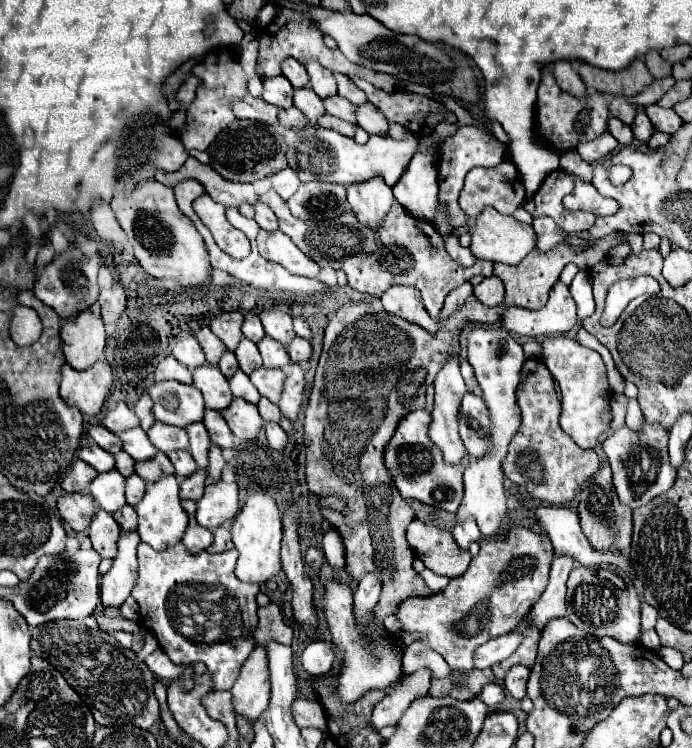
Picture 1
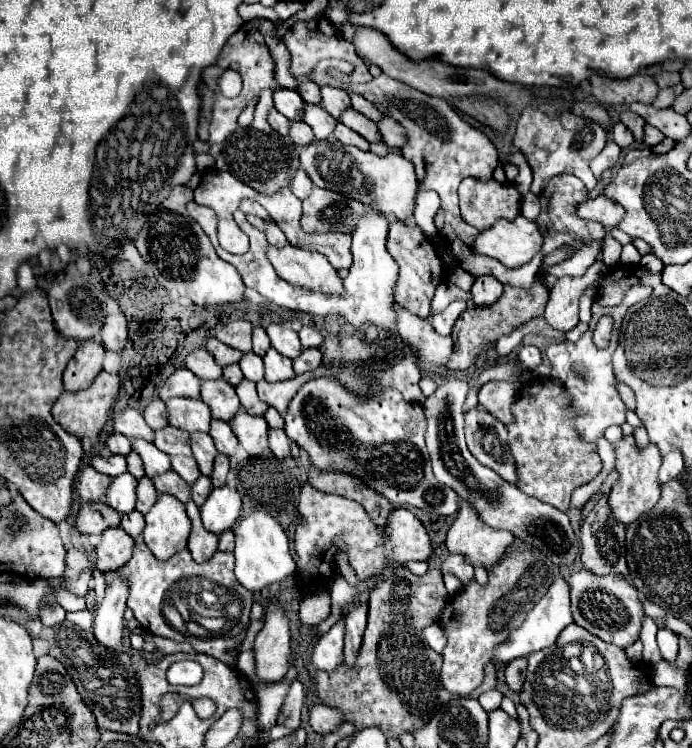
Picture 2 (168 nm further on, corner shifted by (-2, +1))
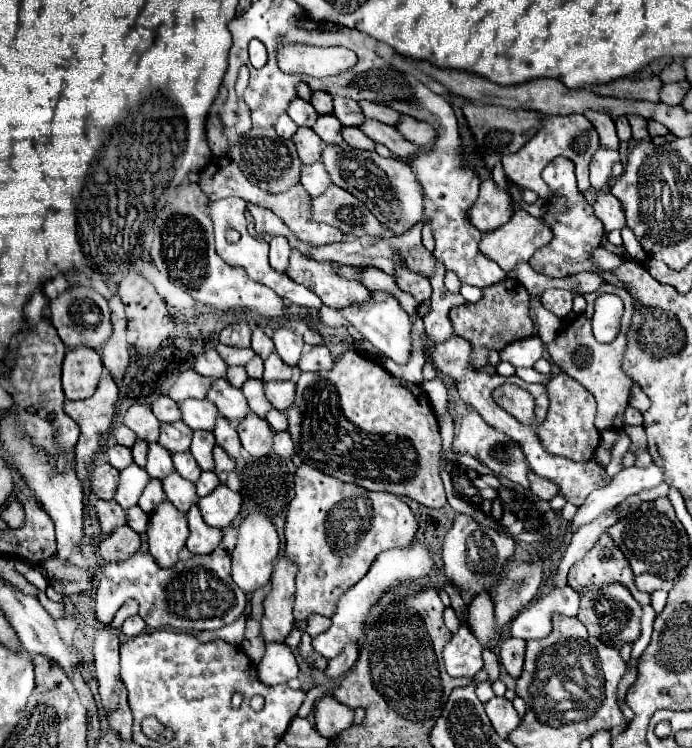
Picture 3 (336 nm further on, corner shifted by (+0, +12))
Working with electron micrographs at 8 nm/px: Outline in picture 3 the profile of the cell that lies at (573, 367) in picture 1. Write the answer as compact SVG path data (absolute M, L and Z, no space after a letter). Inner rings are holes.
M603 284L597 292L593 294L585 294L587 300L587 310L585 316L581 315L559 332L559 336L547 344L547 350L551 354L551 360L573 380L577 380L579 384L583 384L597 400L597 418L595 418L595 428L599 432L603 430L621 430L623 428L623 410L629 406L629 388L631 388L631 378L625 376L625 372L621 370L621 360L623 360L623 350L627 346L625 340L625 332L631 324L631 312L633 312L633 300L629 296L627 290L611 286L611 284ZM601 294L617 294L623 302L625 302L625 312L623 312L623 322L621 322L621 332L619 336L609 342L609 344L599 344L593 338L591 332L591 314L593 314L593 300Z

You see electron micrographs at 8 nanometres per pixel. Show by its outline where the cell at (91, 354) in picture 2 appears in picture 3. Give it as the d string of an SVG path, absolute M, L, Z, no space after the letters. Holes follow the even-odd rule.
M87 346L69 348L63 360L63 392L69 400L89 398L103 372L99 352Z

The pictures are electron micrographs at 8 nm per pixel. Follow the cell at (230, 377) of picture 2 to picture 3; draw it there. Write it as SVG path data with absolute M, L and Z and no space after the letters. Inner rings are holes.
M227 368L227 380L233 384L233 386L237 386L237 388L241 388L243 386L243 382L247 380L249 376L247 376L247 372L245 372L245 368Z

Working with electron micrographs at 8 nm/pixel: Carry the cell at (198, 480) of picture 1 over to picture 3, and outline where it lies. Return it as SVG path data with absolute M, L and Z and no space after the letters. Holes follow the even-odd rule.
M201 472L201 478L197 480L195 486L197 486L197 496L207 496L219 486L219 478L215 476L215 472Z

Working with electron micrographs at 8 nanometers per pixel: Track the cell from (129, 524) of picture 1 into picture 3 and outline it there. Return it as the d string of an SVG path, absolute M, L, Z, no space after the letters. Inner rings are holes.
M131 506L129 510L127 510L127 524L135 530L135 532L145 532L145 528L147 528L147 514L139 508L139 506Z

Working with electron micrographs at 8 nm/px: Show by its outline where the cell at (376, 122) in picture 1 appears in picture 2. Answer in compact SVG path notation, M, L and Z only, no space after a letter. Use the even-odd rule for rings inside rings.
M383 117L379 123L379 131L383 135L383 141L387 143L387 147L391 149L401 149L407 143L407 135L405 129L391 117Z

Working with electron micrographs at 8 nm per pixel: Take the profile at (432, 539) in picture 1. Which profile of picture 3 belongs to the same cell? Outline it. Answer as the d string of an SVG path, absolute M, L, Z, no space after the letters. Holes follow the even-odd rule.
M299 466L295 472L295 498L287 510L287 524L285 524L285 552L293 564L297 564L297 594L295 594L295 620L305 620L309 614L323 614L331 616L337 604L337 598L347 592L353 584L357 584L365 572L375 562L379 552L401 548L413 544L417 534L417 518L413 516L411 508L397 498L395 494L387 492L369 492L359 488L357 484L339 482L311 466Z

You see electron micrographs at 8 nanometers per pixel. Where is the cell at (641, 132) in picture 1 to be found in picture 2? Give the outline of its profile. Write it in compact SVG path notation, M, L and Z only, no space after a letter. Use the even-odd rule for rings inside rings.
M647 125L645 127L645 145L649 145L649 147L653 147L653 145L657 145L657 143L661 143L665 139L665 135L659 131L659 129L655 129L655 127L651 127L651 125Z

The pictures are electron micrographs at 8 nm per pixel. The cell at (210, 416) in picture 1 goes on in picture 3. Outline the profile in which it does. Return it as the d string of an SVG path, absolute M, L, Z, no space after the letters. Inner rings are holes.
M219 416L217 422L215 422L213 434L215 434L217 444L219 444L231 458L239 458L241 444L239 444L237 430L231 426L231 422L227 422L227 420L223 420L223 416Z

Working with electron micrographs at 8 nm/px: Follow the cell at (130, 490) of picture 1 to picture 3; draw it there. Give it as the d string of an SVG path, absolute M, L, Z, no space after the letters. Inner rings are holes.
M151 478L149 484L145 486L141 498L139 498L139 506L143 512L151 512L151 508L155 508L161 500L165 498L165 492L163 492L163 486L161 486L161 480L155 480Z

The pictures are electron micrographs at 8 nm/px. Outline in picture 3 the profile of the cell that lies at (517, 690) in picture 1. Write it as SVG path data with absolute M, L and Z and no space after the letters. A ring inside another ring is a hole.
M507 638L499 648L499 658L511 678L519 678L523 670L523 656L525 656L525 642L519 638Z

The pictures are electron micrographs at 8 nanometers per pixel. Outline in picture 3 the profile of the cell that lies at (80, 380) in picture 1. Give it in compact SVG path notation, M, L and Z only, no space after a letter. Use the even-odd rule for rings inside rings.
M105 372L91 398L77 400L77 402L65 400L67 416L71 416L81 430L79 442L75 446L77 464L85 464L85 466L91 464L93 454L99 450L101 434L111 426L117 396L119 396L119 388L113 382L113 378Z

